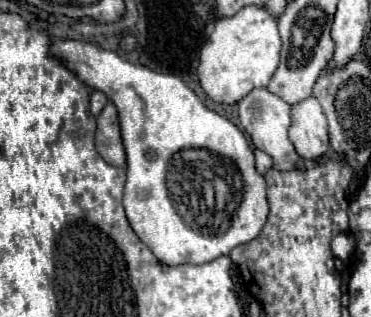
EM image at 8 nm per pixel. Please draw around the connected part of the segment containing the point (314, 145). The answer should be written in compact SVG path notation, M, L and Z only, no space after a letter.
M315 96L293 106L293 126L289 138L297 154L305 160L319 160L329 150L327 118Z

